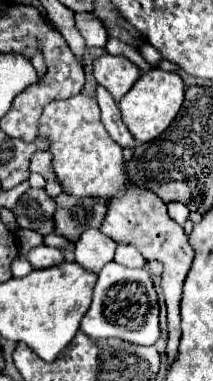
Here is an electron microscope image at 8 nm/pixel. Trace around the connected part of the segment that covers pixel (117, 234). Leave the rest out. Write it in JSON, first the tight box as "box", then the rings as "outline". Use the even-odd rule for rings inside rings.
{"box":[38,94,194,362],"outline":[[[78,94],[68,100],[50,102],[40,120],[38,136],[50,142],[48,152],[52,154],[52,168],[62,192],[72,196],[92,196],[106,198],[106,216],[102,222],[102,232],[114,242],[134,244],[146,260],[158,260],[166,270],[166,306],[168,306],[168,362],[174,362],[180,342],[180,298],[186,274],[194,260],[194,250],[188,244],[188,236],[180,224],[176,224],[168,212],[166,204],[150,190],[140,188],[130,182],[124,170],[122,148],[110,138],[100,122],[100,106],[94,96]]]}

